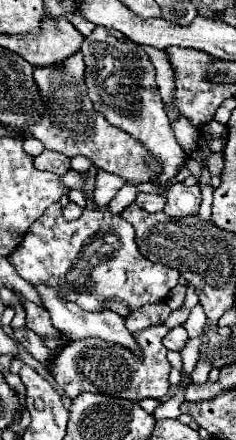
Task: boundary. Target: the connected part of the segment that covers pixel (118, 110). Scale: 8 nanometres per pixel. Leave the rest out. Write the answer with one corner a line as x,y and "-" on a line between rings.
97,26
81,44
81,50
85,54
85,84
89,98
93,100
95,108
105,114
105,118
123,130
131,134
133,138
141,140
145,148
155,154
157,160
163,162
161,178
157,178
157,186
165,186
173,176
179,174
179,170
187,162
187,154
181,146
177,146
177,140
173,136
173,130
169,126
169,118
163,110
163,100
159,96
159,88
155,82
155,68
147,54
141,50
139,44
129,42
123,34
117,34
117,30
109,30
103,26

